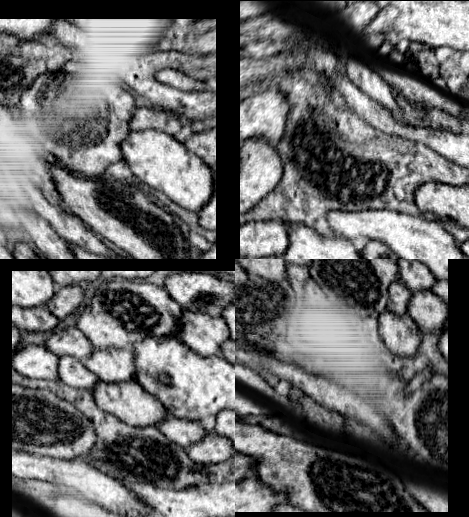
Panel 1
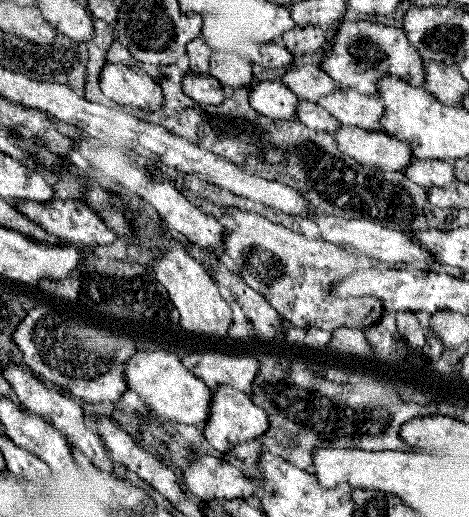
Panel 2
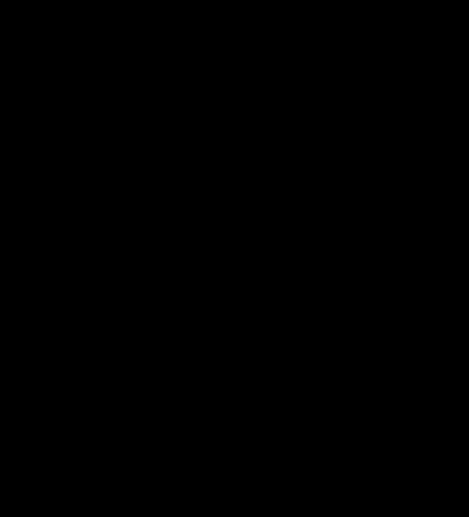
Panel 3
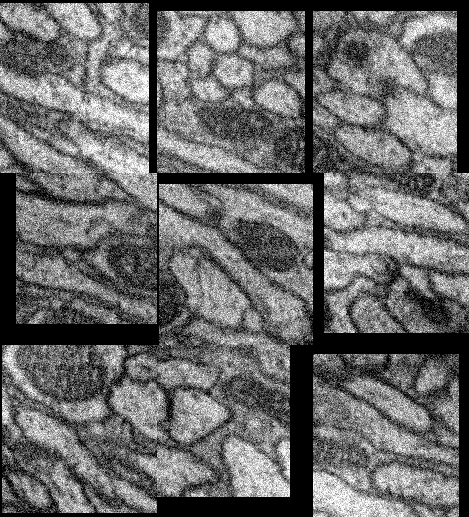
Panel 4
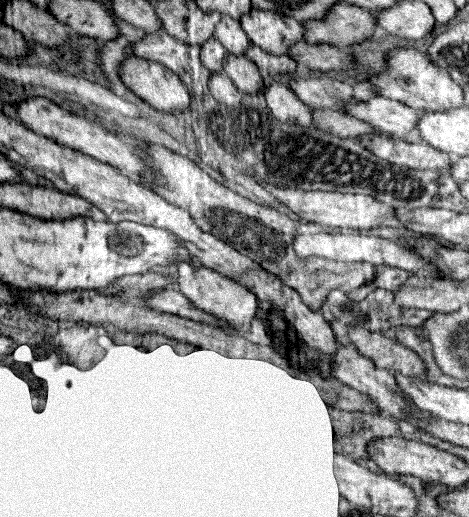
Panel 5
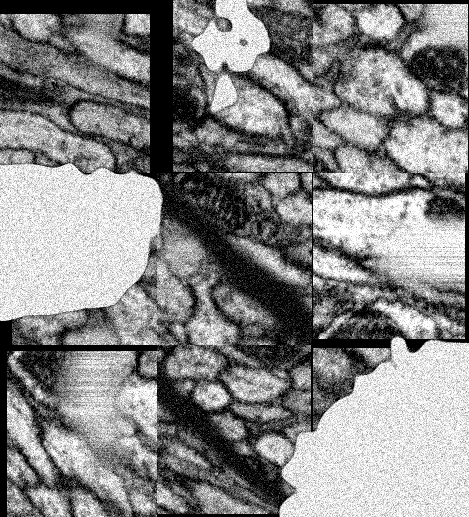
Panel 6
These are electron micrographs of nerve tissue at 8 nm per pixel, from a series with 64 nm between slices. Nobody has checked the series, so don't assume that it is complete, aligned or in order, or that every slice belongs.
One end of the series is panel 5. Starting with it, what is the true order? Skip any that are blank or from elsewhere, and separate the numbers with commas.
5, 6, 4, 2, 1

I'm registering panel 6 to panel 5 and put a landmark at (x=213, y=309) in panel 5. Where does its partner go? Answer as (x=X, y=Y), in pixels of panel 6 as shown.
(x=246, y=132)

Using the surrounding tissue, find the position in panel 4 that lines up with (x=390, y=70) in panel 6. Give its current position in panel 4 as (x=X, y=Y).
(x=393, y=59)

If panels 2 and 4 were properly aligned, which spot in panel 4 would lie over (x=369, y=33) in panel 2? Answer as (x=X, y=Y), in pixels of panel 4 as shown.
(x=359, y=33)

